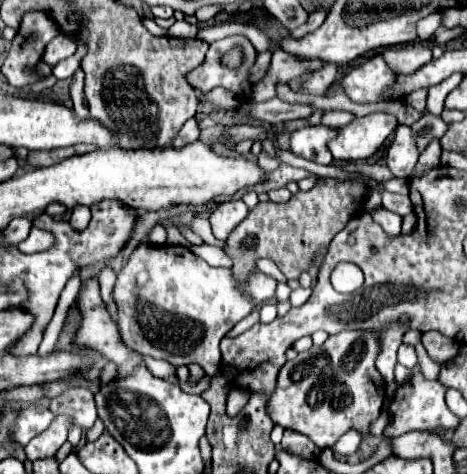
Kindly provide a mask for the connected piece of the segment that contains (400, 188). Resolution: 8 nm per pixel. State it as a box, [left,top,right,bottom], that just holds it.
[383,178,409,195]

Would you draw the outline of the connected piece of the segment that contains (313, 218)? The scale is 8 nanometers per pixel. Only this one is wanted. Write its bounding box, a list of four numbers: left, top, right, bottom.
[227,179,367,279]

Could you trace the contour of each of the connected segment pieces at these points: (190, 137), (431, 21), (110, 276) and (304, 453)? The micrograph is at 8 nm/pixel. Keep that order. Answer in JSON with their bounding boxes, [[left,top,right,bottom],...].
[[173,119,199,147],[417,13,443,41],[99,267,117,321],[281,431,321,457]]

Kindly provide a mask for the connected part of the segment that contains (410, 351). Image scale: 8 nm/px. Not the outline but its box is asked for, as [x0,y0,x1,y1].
[399,345,417,367]

